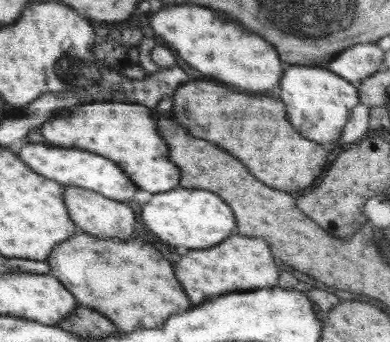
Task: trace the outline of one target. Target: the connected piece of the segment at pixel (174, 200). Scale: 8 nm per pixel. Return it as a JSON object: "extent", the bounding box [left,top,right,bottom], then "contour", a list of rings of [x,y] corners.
{"extent":[141,188,235,249],"contour":[[[203,188],[171,189],[153,194],[141,211],[145,227],[149,227],[159,239],[171,245],[183,245],[189,249],[203,249],[219,245],[223,239],[235,233],[235,217],[231,207],[219,199],[219,195]]]}

